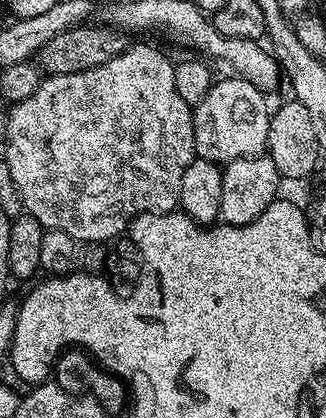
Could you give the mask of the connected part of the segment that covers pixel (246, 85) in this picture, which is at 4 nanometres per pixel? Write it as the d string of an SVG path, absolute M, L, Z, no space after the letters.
M241 78L229 79L215 79L208 94L204 94L204 98L192 108L194 114L194 155L199 160L207 160L219 166L231 164L234 160L245 156L263 155L266 152L268 126L270 125L271 109L266 108L267 97L262 89L252 86L252 82Z

